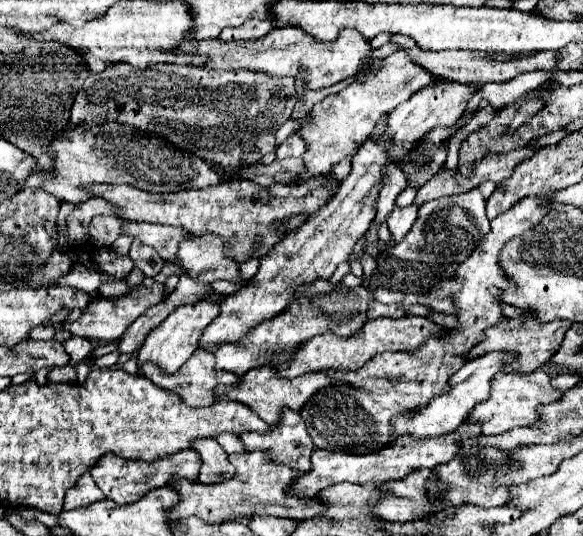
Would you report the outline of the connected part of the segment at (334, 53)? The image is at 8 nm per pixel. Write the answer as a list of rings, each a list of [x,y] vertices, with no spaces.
[[[283,26],[283,28],[273,28],[267,36],[259,40],[243,40],[243,42],[223,42],[219,38],[211,40],[185,40],[179,46],[181,52],[197,52],[197,54],[207,54],[211,60],[207,62],[209,68],[217,70],[237,70],[237,68],[249,68],[249,70],[259,70],[267,74],[275,74],[277,78],[291,76],[305,68],[307,70],[307,88],[319,90],[331,84],[337,84],[341,80],[347,80],[355,76],[365,60],[373,56],[371,42],[363,38],[357,30],[341,30],[339,38],[333,42],[315,42],[311,34],[305,30],[299,30],[299,26]]]

